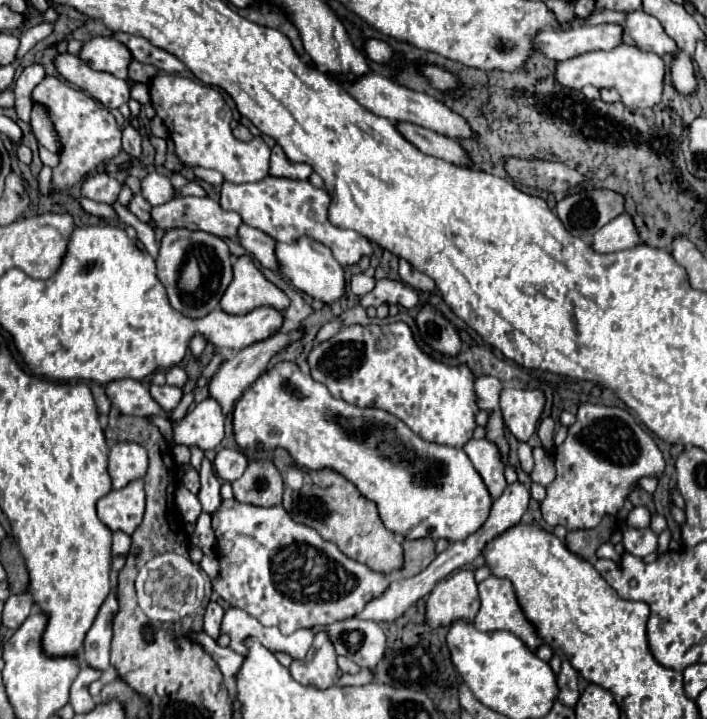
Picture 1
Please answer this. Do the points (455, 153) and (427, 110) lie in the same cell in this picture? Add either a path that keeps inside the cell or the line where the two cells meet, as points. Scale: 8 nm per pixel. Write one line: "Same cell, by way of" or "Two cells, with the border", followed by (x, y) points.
Two cells, with the border (397, 124), (401, 122), (414, 123), (414, 125), (431, 129), (440, 135), (459, 140)

